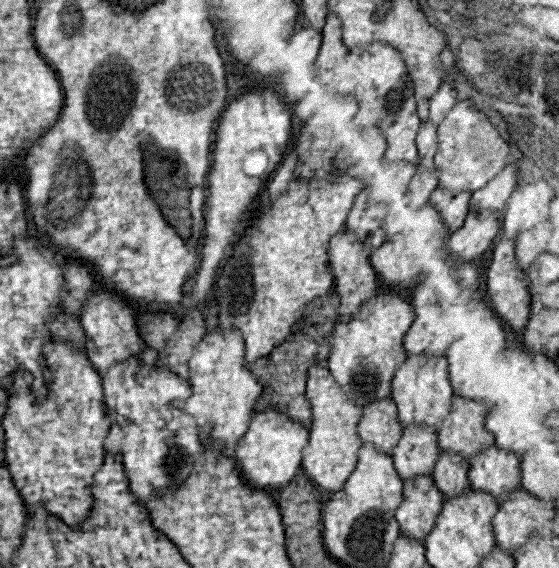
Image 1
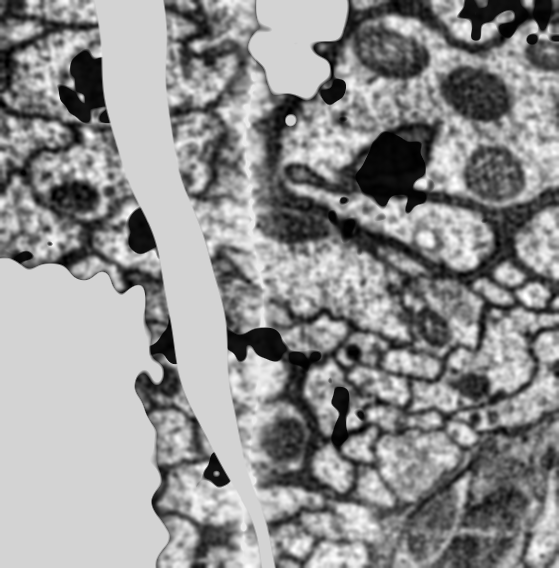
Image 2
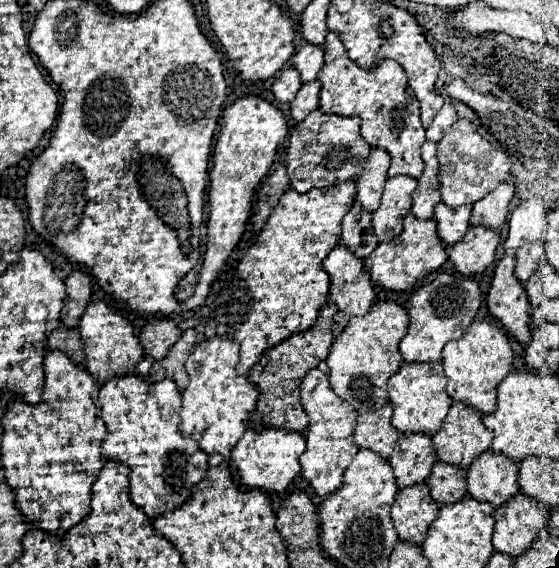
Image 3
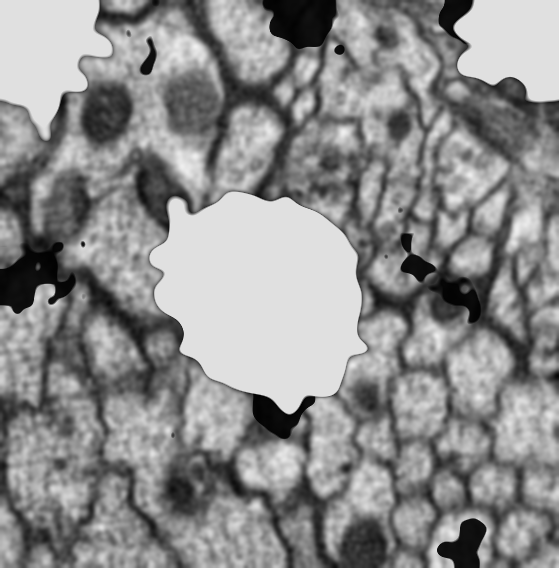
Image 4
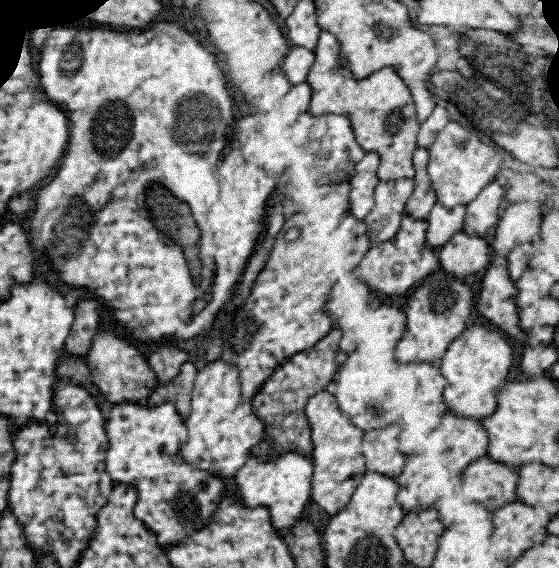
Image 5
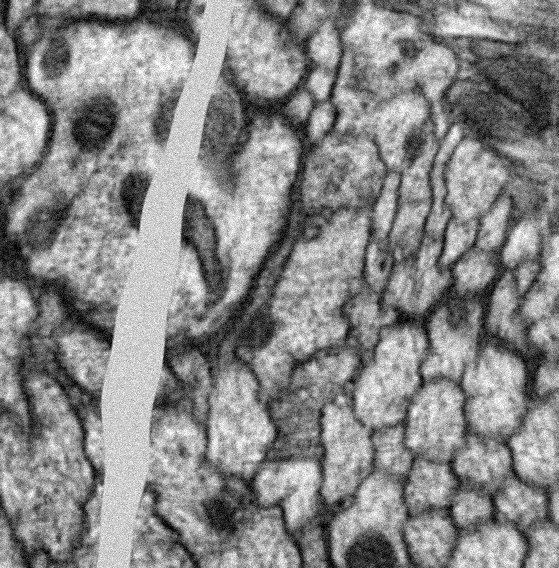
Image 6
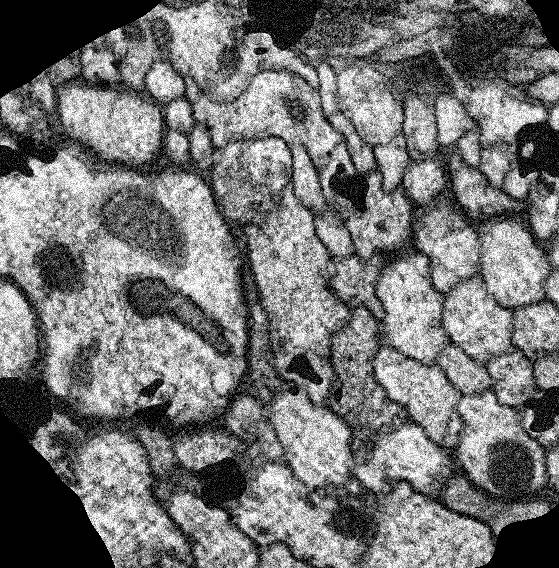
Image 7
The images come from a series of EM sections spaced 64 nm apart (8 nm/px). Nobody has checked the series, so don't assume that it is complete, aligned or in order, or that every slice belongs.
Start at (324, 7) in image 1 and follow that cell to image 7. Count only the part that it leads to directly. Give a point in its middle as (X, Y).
(162, 84)

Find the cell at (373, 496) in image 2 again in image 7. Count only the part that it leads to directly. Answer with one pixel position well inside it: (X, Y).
(421, 130)

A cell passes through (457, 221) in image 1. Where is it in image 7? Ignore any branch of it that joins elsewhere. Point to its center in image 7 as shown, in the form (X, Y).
(394, 162)

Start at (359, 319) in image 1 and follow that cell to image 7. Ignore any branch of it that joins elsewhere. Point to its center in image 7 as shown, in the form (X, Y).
(416, 310)

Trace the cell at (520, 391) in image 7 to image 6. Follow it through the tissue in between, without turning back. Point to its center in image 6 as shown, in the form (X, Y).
(431, 486)

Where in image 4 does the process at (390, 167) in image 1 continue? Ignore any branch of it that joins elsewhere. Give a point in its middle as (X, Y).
(388, 229)

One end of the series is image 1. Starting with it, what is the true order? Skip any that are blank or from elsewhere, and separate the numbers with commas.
1, 2, 3, 4, 5, 6, 7

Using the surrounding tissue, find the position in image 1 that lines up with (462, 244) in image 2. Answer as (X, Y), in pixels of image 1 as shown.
(262, 129)

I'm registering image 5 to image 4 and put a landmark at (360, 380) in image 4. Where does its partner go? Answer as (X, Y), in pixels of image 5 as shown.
(365, 389)

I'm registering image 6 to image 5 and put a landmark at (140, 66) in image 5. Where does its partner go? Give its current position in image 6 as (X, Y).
(125, 55)

